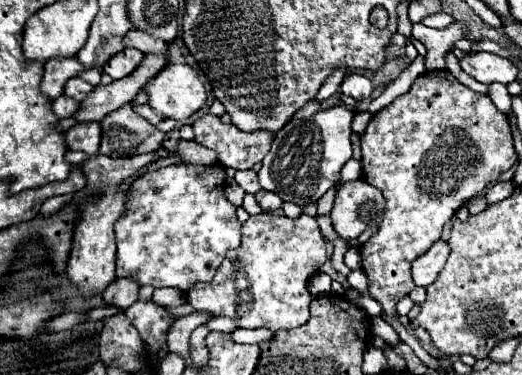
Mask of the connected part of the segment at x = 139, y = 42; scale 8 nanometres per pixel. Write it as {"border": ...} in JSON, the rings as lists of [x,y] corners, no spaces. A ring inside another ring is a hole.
{"border":[[[129,30],[123,36],[123,46],[125,48],[137,48],[143,54],[165,54],[167,52],[167,44],[163,44],[161,40],[153,40],[151,36],[147,36],[141,30]]]}

